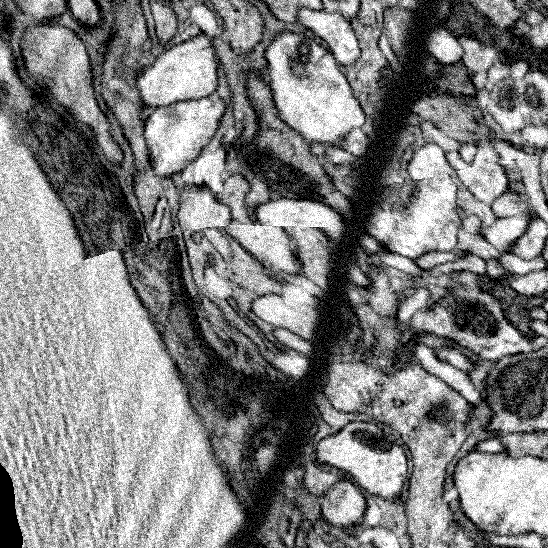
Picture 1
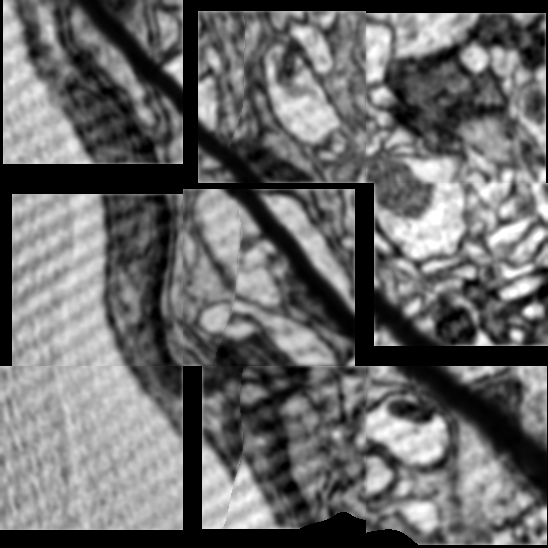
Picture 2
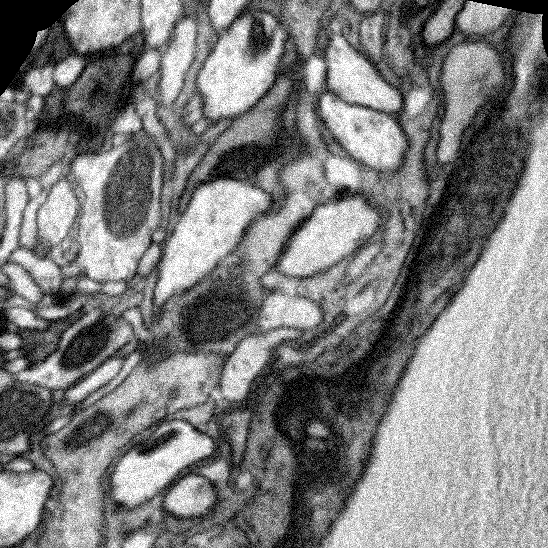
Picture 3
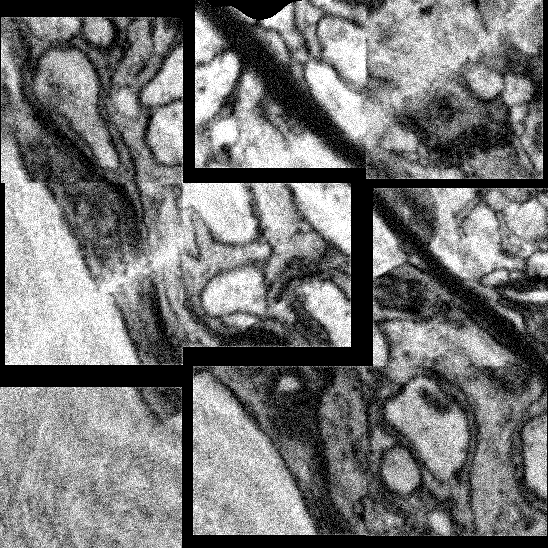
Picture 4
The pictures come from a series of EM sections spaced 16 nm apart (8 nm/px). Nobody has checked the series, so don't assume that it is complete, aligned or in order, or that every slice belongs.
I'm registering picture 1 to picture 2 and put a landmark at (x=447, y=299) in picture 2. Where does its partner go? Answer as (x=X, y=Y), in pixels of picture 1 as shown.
(x=458, y=291)

